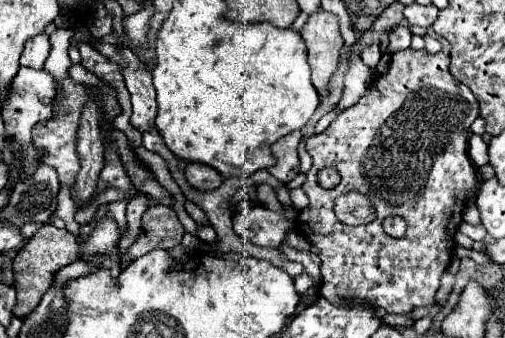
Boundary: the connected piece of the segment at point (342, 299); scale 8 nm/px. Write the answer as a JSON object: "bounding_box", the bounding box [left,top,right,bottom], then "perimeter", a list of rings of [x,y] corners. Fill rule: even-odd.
{"bounding_box":[295,49,479,313],"perimeter":[[[401,49],[401,51],[395,51],[391,55],[391,63],[389,63],[389,73],[383,75],[383,77],[377,77],[373,79],[373,83],[369,85],[367,93],[359,99],[359,103],[355,103],[353,107],[345,109],[321,135],[315,135],[315,137],[309,137],[307,139],[307,153],[313,157],[313,167],[309,169],[307,173],[307,181],[303,185],[303,191],[307,193],[309,197],[309,205],[305,209],[299,211],[297,219],[295,219],[295,227],[301,229],[301,233],[307,237],[307,241],[311,245],[315,245],[319,249],[319,259],[321,259],[321,275],[323,275],[323,281],[319,285],[319,291],[321,295],[329,301],[329,303],[335,303],[335,305],[353,305],[353,303],[369,303],[369,305],[377,305],[381,309],[385,309],[387,313],[409,313],[411,309],[415,307],[431,307],[435,305],[435,295],[441,287],[441,275],[445,273],[445,269],[449,267],[449,261],[453,257],[453,249],[455,249],[455,233],[457,233],[457,227],[461,225],[463,221],[463,211],[465,211],[465,205],[467,201],[475,195],[475,187],[477,187],[477,169],[473,165],[473,161],[469,159],[469,153],[467,153],[467,141],[469,141],[469,135],[471,135],[471,123],[479,117],[479,101],[473,97],[471,89],[463,83],[459,83],[451,71],[449,71],[449,55],[447,53],[427,53],[425,49]],[[325,167],[333,167],[339,171],[341,175],[341,181],[339,185],[335,185],[333,189],[325,189],[319,185],[317,181],[317,173]],[[345,193],[363,193],[365,197],[369,197],[373,209],[375,209],[375,219],[367,225],[359,225],[359,227],[349,227],[349,225],[343,225],[341,221],[337,221],[335,217],[335,211],[333,211],[333,205],[335,205],[335,199],[339,195],[345,195]],[[389,215],[401,215],[405,221],[407,221],[407,233],[405,237],[401,239],[395,239],[395,237],[389,237],[381,223],[385,217]]]}

